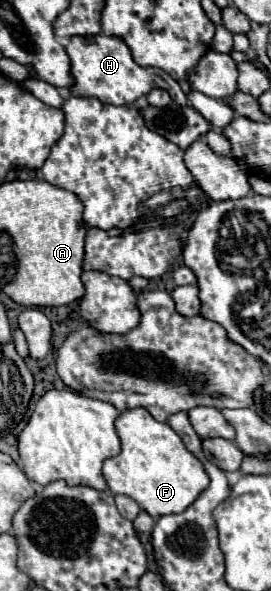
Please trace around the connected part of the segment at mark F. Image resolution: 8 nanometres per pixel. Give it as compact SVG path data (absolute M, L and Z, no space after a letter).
M145 408L125 410L115 420L121 454L105 460L103 478L113 494L133 498L153 518L183 512L207 486L203 464L185 448L179 434L165 422L157 422Z

